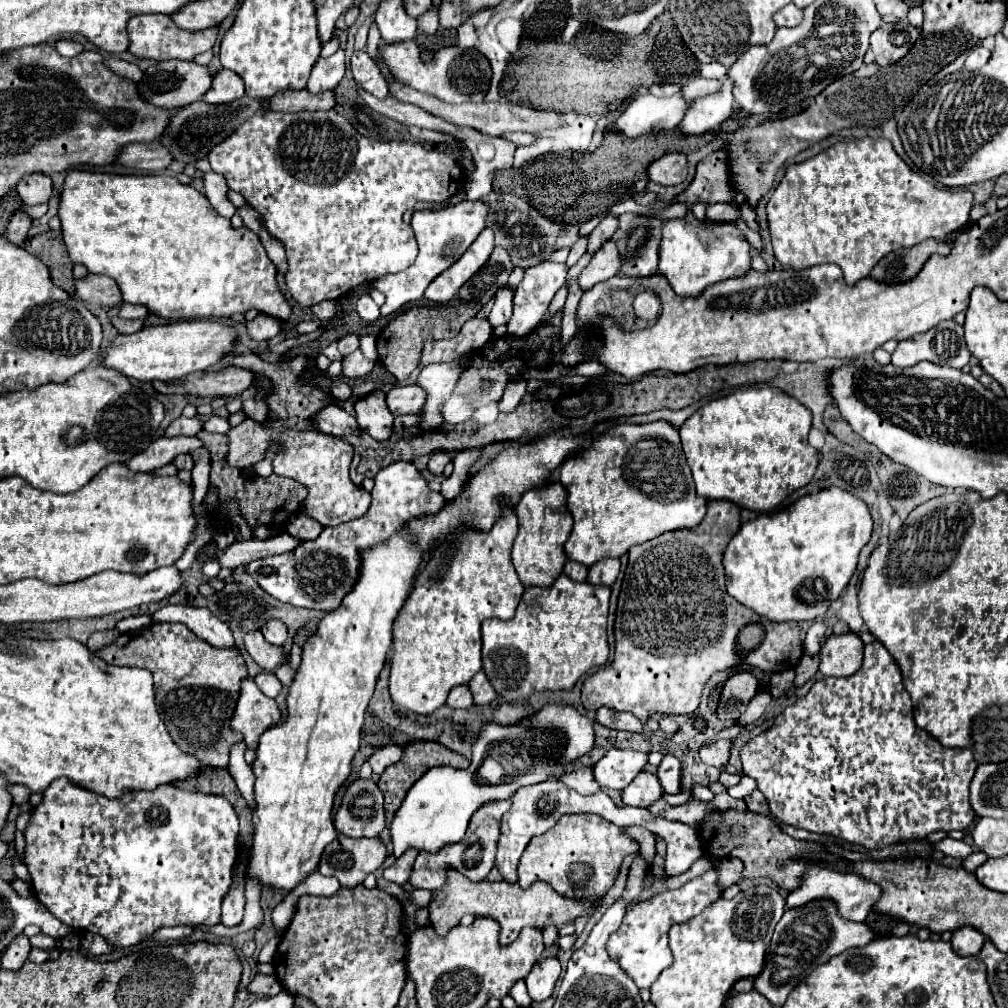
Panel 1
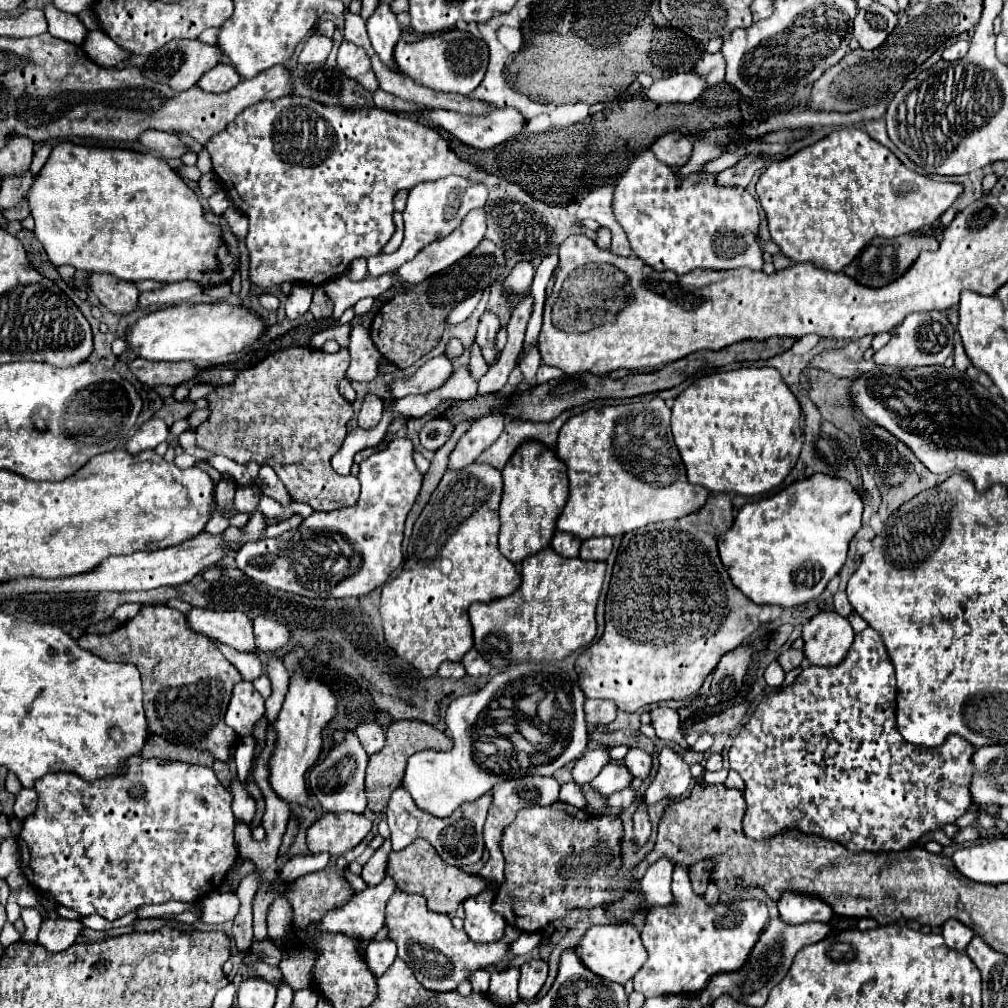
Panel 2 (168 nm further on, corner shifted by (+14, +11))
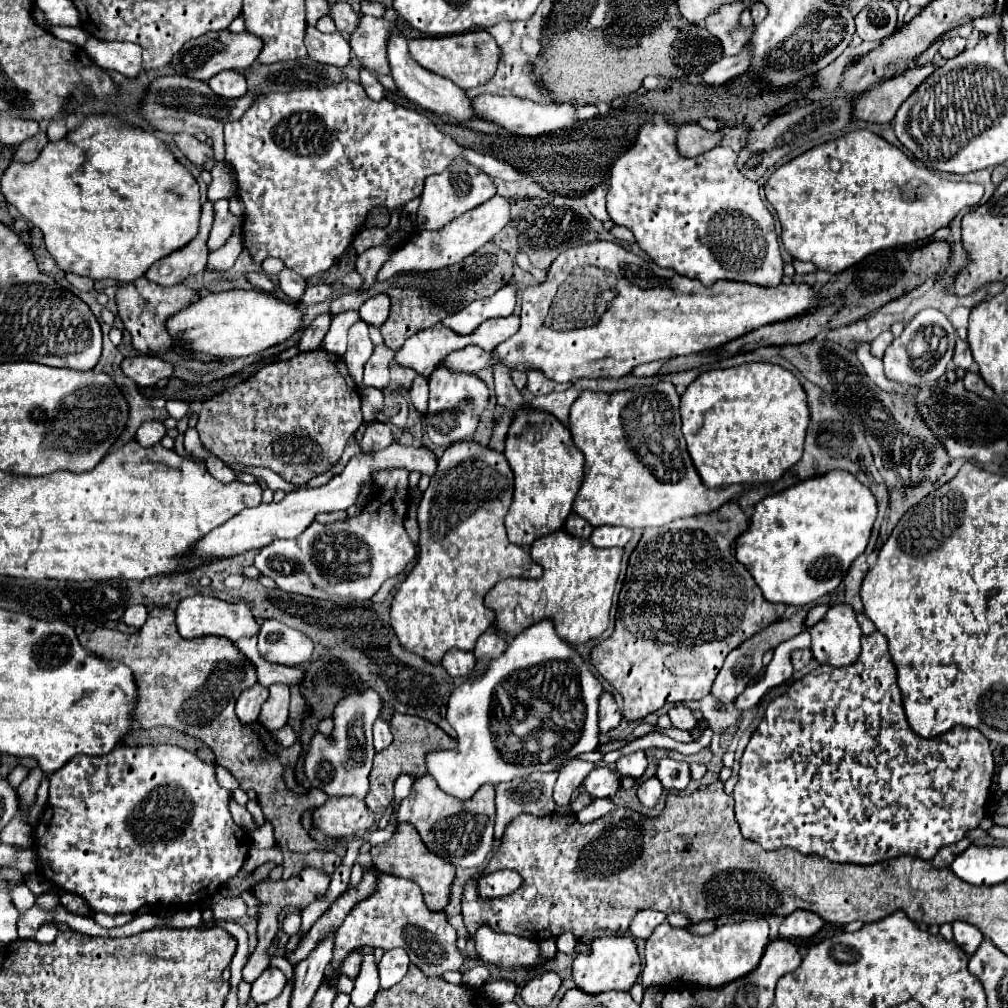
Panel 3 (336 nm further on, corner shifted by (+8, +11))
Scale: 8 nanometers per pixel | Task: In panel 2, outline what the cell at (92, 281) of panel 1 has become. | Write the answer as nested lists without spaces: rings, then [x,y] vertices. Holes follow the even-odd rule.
[[[93,273],[89,277],[91,291],[99,297],[99,301],[115,315],[127,315],[137,309],[137,285],[131,281],[115,279],[107,273]]]

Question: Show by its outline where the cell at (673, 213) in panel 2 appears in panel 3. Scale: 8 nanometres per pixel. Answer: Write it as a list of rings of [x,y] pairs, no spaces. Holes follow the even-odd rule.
[[[653,115],[649,123],[645,123],[637,135],[635,145],[623,153],[613,169],[611,169],[611,179],[609,179],[609,191],[607,191],[607,211],[609,217],[617,223],[617,225],[625,225],[633,231],[635,241],[639,243],[639,247],[661,267],[669,267],[673,271],[677,271],[679,275],[691,277],[691,279],[699,279],[703,285],[713,285],[717,279],[731,279],[731,281],[747,281],[747,283],[755,283],[755,285],[779,285],[781,277],[783,277],[783,259],[779,253],[779,243],[777,243],[777,235],[775,235],[775,227],[773,227],[773,217],[769,213],[769,209],[765,207],[761,195],[759,195],[759,187],[755,181],[743,177],[737,167],[735,167],[735,159],[737,153],[733,153],[729,147],[715,147],[695,159],[687,159],[681,157],[677,153],[675,147],[675,135],[677,135],[677,127],[669,125],[665,121],[663,115]]]

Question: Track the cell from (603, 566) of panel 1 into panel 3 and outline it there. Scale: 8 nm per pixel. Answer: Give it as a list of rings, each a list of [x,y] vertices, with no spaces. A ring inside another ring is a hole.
[[[597,527],[593,529],[589,541],[595,547],[625,547],[625,543],[631,539],[631,529],[627,527]]]

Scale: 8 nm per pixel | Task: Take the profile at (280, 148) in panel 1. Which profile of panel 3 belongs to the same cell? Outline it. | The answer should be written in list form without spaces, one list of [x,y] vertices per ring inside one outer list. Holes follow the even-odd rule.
[[[353,81],[327,89],[259,95],[239,121],[225,125],[225,149],[225,161],[237,179],[237,197],[245,203],[243,245],[249,249],[251,259],[261,265],[267,257],[279,257],[287,269],[303,277],[327,271],[351,245],[353,235],[365,229],[367,217],[375,207],[393,213],[397,207],[407,205],[421,195],[423,181],[429,175],[451,167],[457,157],[463,157],[493,179],[517,181],[521,177],[505,161],[457,145],[425,115],[387,99],[369,99],[365,89]]]

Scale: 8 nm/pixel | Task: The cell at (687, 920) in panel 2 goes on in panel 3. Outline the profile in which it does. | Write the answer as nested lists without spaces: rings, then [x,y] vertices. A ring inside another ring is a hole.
[[[765,917],[743,919],[717,927],[709,935],[693,935],[689,929],[673,927],[667,919],[657,925],[645,945],[645,967],[641,973],[643,987],[659,985],[663,989],[695,983],[701,987],[723,987],[759,965],[769,943],[769,923]]]

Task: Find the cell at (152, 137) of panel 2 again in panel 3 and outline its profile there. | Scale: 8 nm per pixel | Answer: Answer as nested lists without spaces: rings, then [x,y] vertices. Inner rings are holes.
[[[179,133],[173,137],[175,145],[179,147],[179,151],[195,165],[203,165],[207,159],[213,157],[213,149],[207,145],[207,143],[201,143],[197,141],[193,135],[185,135],[185,133]]]

